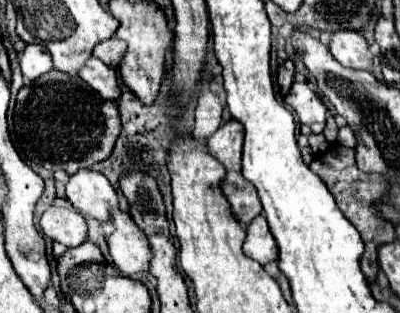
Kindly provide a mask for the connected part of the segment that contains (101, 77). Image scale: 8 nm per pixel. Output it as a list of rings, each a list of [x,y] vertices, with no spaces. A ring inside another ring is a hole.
[[[91,57],[85,63],[85,67],[79,71],[79,77],[83,77],[83,81],[87,81],[103,99],[117,101],[121,95],[115,69],[105,65],[103,61],[99,61],[95,57]]]

